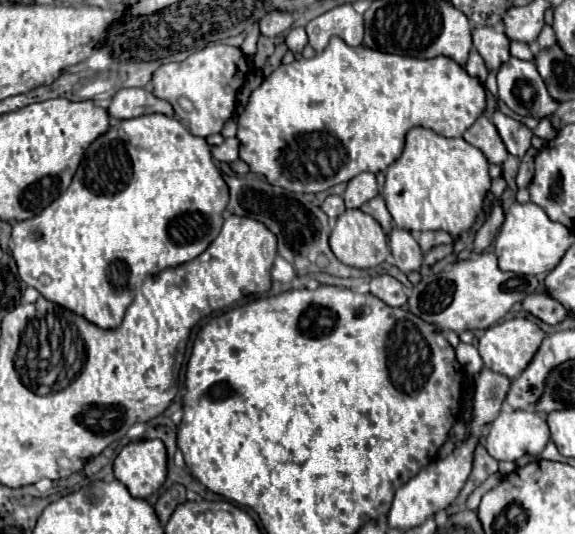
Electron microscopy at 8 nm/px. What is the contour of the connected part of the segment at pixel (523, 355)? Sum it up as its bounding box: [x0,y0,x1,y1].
[478,318,544,378]

